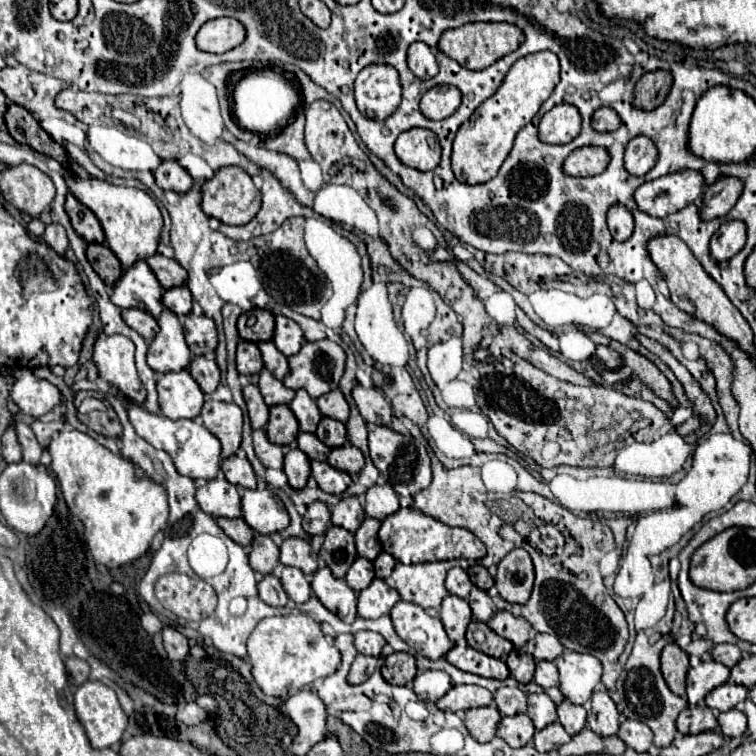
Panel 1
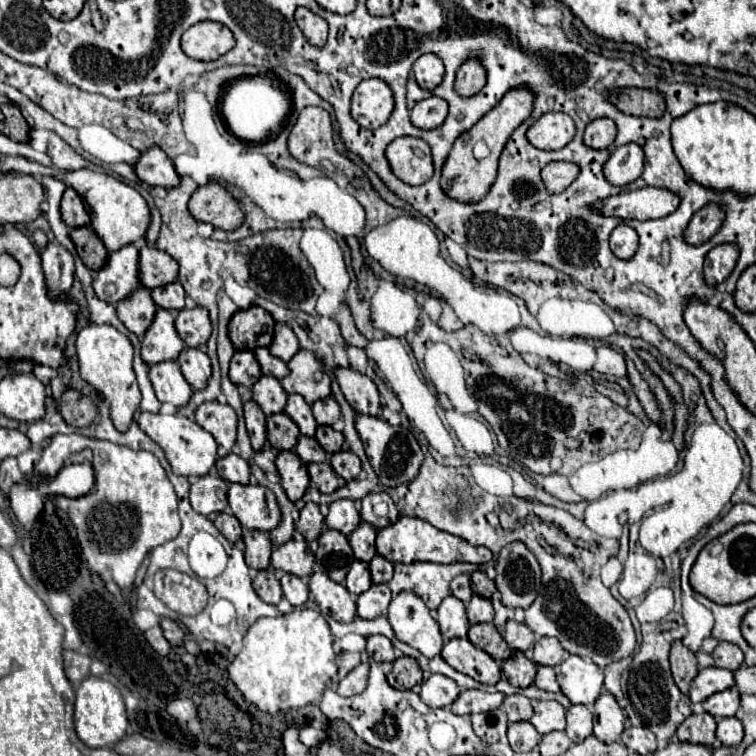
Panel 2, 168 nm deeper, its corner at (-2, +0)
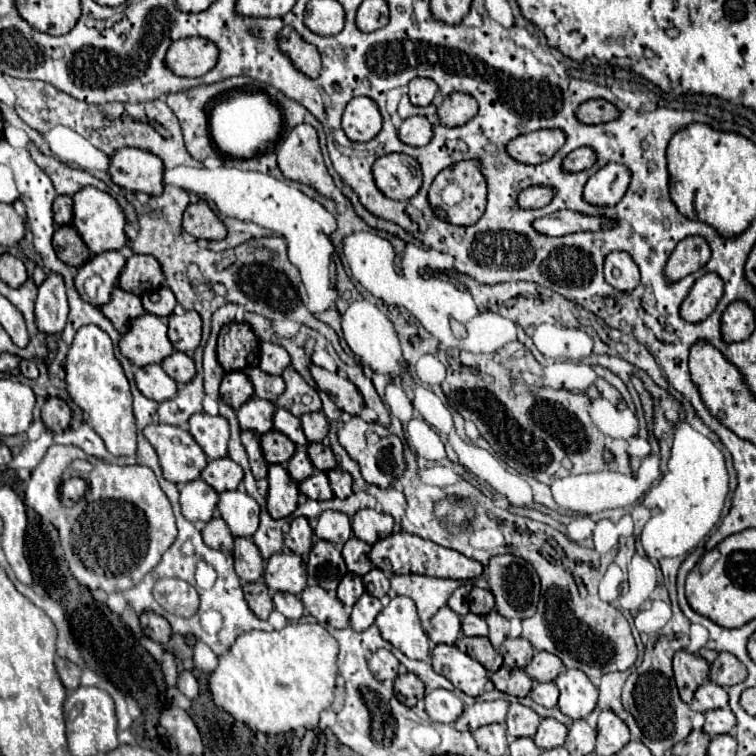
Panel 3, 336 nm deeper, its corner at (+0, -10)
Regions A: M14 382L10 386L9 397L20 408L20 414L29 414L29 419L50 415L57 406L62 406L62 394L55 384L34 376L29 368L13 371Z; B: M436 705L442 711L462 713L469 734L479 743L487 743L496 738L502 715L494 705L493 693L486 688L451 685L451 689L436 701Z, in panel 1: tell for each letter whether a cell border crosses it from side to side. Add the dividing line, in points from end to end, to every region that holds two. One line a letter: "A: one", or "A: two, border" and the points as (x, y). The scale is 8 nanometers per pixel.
A: one
B: two, border (493, 703), (468, 707), (461, 712)

